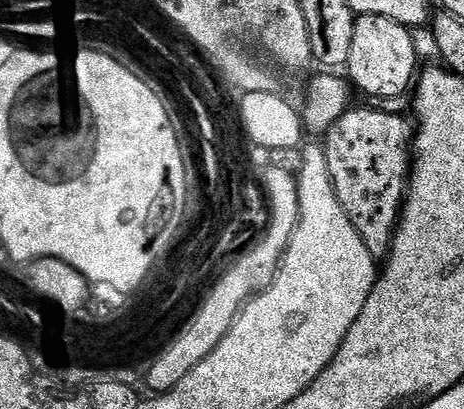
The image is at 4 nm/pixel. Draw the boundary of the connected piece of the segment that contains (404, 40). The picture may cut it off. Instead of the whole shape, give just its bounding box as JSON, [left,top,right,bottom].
[347,16,418,100]

